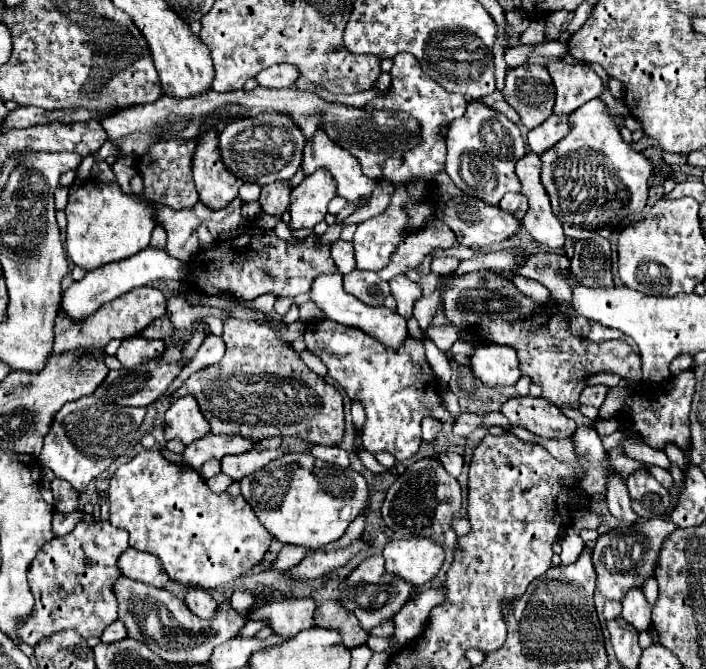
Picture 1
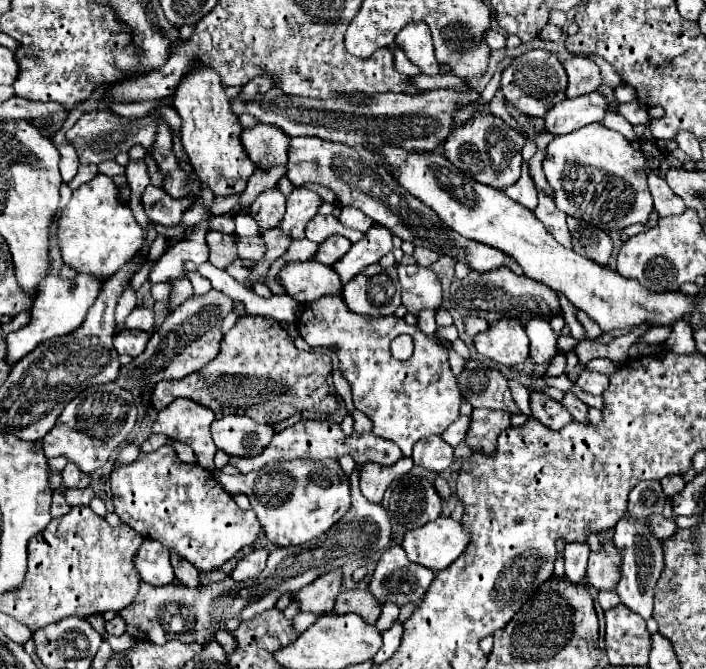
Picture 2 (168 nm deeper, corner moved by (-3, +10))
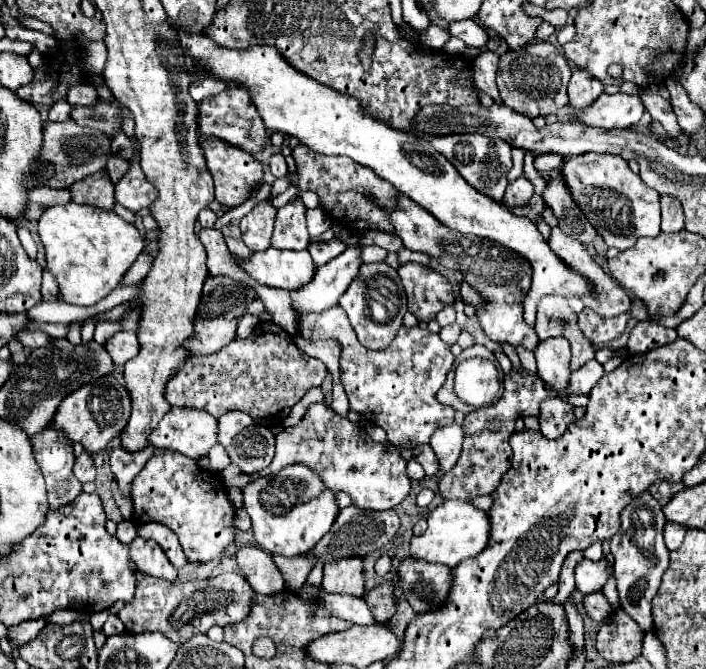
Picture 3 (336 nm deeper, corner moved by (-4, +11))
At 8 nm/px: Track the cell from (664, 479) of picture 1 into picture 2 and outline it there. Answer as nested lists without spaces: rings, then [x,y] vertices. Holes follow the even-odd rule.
[[[666,476],[666,478],[662,478],[660,480],[662,482],[662,488],[664,488],[664,492],[668,494],[668,496],[674,496],[674,494],[678,494],[682,488],[684,488],[684,480],[682,480],[682,476]]]

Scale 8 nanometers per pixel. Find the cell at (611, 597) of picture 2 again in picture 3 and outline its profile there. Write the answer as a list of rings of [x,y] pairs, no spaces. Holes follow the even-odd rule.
[[[601,591],[597,593],[589,593],[583,597],[583,607],[587,611],[587,615],[595,621],[595,623],[603,623],[609,615],[611,615],[611,605],[607,603],[605,595]]]

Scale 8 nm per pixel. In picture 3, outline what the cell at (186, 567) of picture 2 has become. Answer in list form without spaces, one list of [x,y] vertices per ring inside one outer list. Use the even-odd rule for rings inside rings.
[[[147,523],[147,525],[139,525],[137,533],[139,533],[141,537],[147,537],[147,539],[157,541],[157,543],[161,545],[161,549],[165,551],[167,559],[169,559],[177,569],[181,569],[181,567],[187,563],[187,557],[183,555],[181,545],[179,545],[175,533],[171,533],[171,529],[163,527],[163,525],[159,525],[159,523]]]

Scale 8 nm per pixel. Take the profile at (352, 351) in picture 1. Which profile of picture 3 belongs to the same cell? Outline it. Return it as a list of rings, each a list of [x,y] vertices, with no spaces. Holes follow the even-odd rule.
[[[339,305],[319,317],[305,317],[299,325],[303,339],[335,339],[341,347],[341,383],[345,387],[349,405],[359,415],[365,415],[371,423],[387,431],[389,443],[405,445],[409,449],[429,443],[437,427],[453,423],[455,409],[441,405],[435,393],[443,387],[449,369],[453,367],[453,353],[439,335],[427,329],[401,327],[391,347],[385,351],[369,351],[359,345],[355,331],[351,329],[347,315]]]

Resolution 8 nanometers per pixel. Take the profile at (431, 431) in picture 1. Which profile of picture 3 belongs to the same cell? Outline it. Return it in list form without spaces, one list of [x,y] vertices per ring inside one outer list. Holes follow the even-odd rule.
[[[419,445],[419,447],[415,447],[415,449],[413,449],[413,457],[421,463],[421,467],[425,469],[425,475],[427,475],[427,477],[431,477],[431,475],[435,475],[435,473],[439,471],[439,469],[437,469],[437,467],[439,467],[439,465],[437,465],[439,461],[437,461],[437,457],[435,457],[435,453],[433,453],[433,449],[431,449],[429,445],[423,445],[423,447]]]

